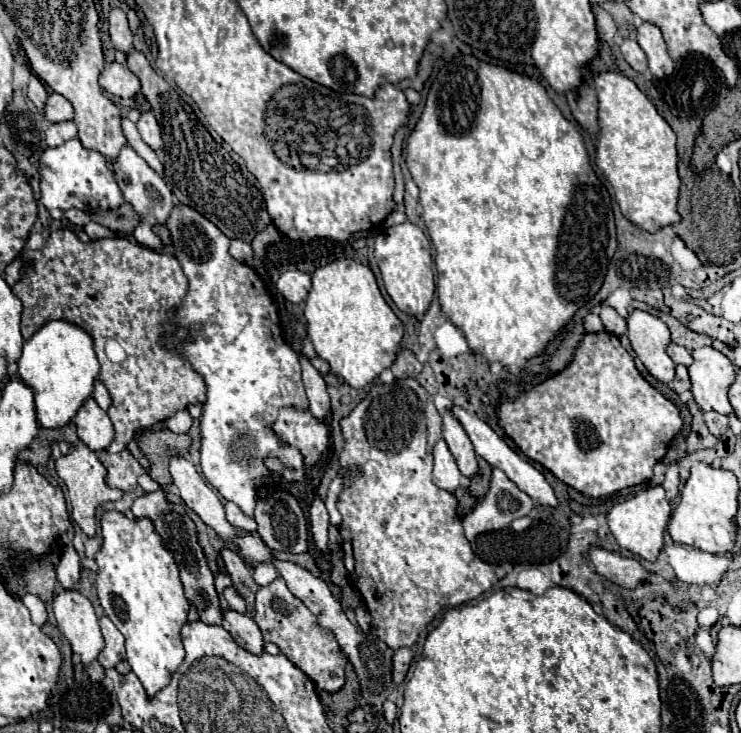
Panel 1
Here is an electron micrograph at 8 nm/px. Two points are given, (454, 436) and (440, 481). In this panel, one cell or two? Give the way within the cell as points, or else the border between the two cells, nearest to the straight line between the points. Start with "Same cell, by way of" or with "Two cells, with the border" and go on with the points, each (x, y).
Two cells, with the border (441, 438), (444, 438), (465, 480)

